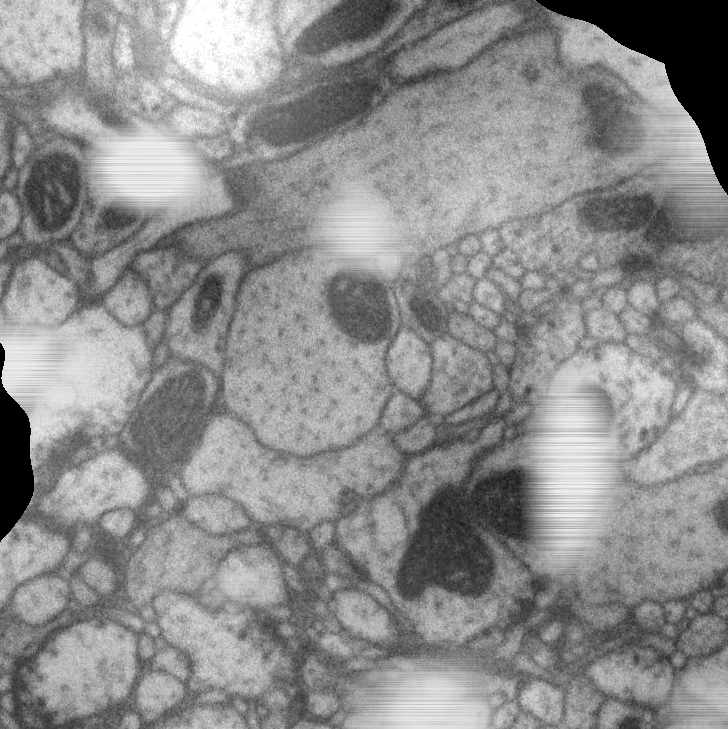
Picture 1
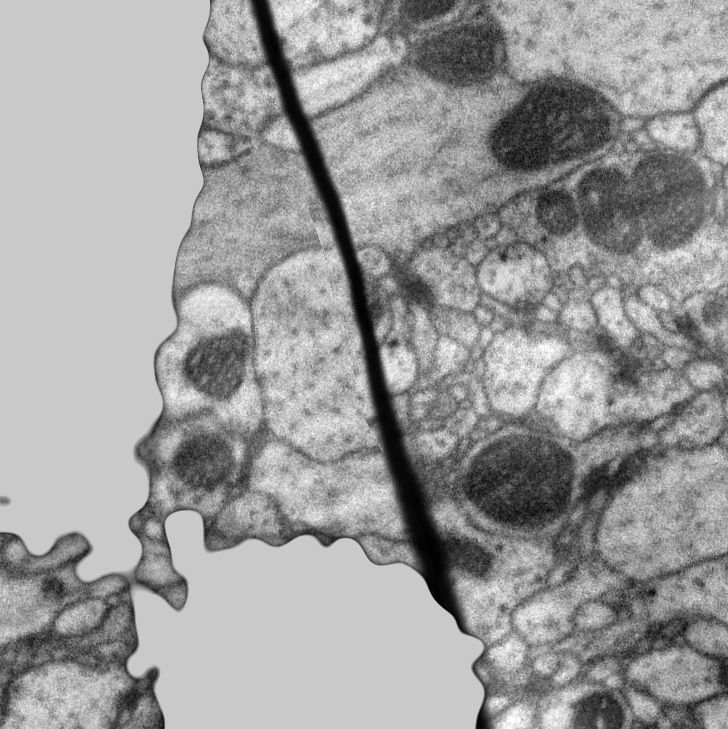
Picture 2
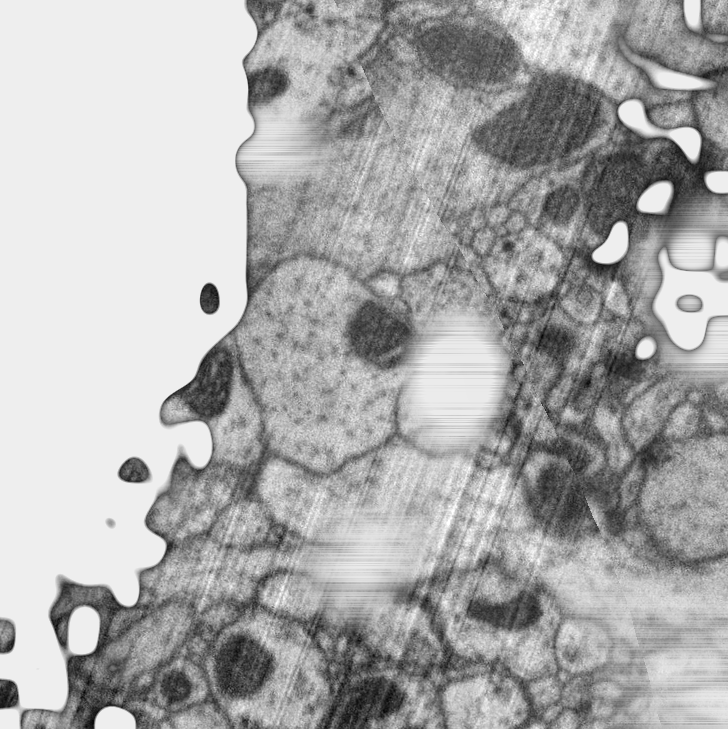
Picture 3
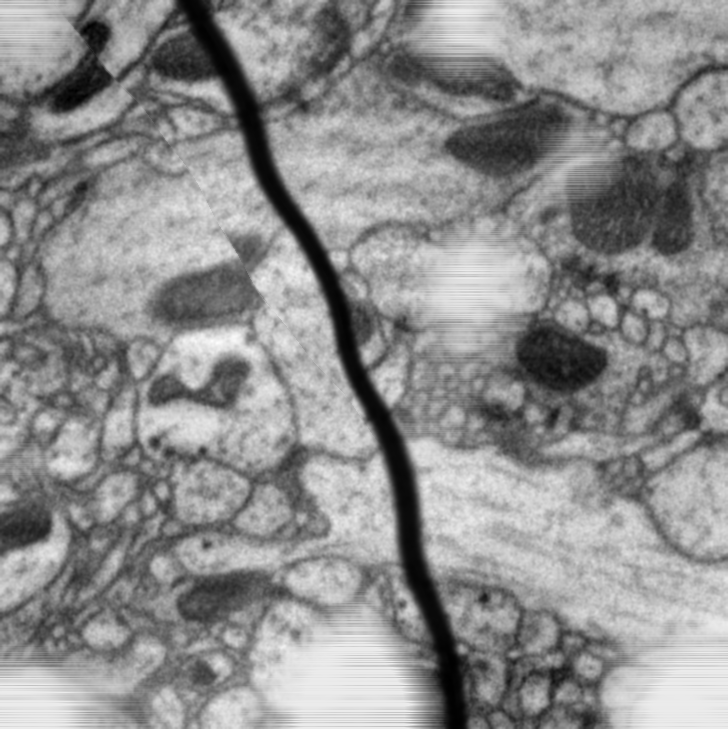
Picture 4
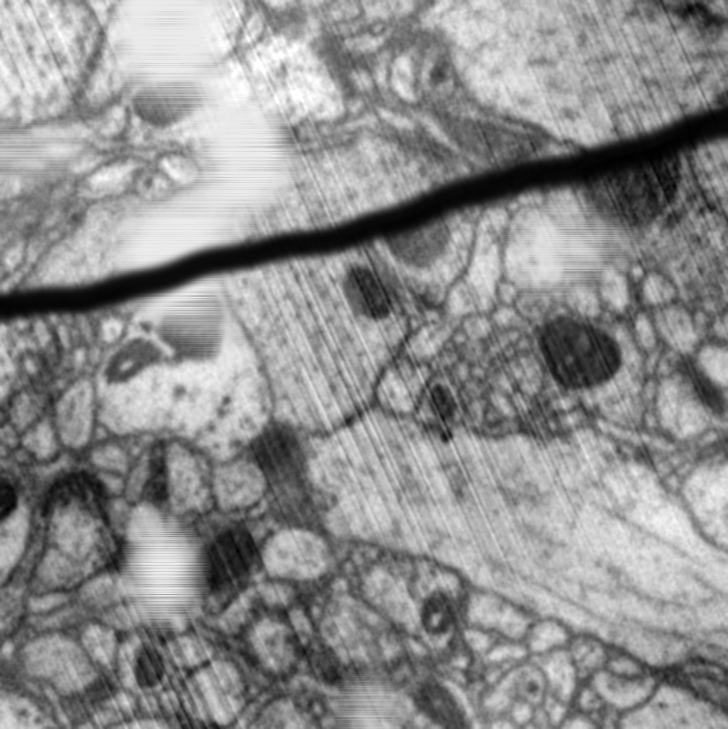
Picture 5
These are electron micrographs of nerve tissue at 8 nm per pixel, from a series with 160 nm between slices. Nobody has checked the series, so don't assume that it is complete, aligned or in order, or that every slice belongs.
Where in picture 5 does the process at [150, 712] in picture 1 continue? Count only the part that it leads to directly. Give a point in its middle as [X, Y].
[215, 694]

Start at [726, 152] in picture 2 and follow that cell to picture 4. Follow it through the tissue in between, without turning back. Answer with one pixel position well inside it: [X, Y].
[715, 104]

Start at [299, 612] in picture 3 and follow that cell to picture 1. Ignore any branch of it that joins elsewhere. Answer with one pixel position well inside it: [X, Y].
[252, 576]

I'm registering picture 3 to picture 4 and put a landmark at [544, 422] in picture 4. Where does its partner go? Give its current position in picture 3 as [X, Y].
[563, 410]

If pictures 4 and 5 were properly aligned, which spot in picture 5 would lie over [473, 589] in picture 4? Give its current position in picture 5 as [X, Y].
[505, 587]

